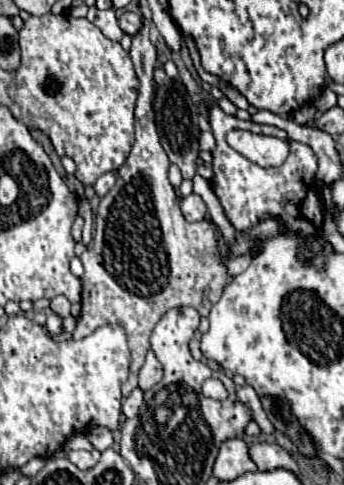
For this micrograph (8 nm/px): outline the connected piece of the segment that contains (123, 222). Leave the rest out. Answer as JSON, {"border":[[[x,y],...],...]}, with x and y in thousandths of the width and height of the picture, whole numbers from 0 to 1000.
{"border":[[[410,33],[410,45],[416,54],[404,70],[387,74],[375,107],[404,161],[404,202],[392,214],[392,297],[363,338],[340,351],[334,384],[288,416],[265,515],[230,528],[247,548],[247,565],[235,569],[241,635],[212,685],[212,697],[230,701],[305,668],[352,668],[363,676],[387,734],[375,784],[352,800],[363,821],[387,800],[398,800],[398,771],[416,755],[427,722],[439,718],[433,693],[462,656],[474,656],[485,639],[520,631],[555,631],[584,652],[602,652],[660,586],[660,557],[642,544],[642,532],[625,528],[625,466],[602,454],[561,462],[544,458],[485,367],[497,334],[462,293],[445,227],[445,144],[456,103],[433,82],[427,37]]]}

